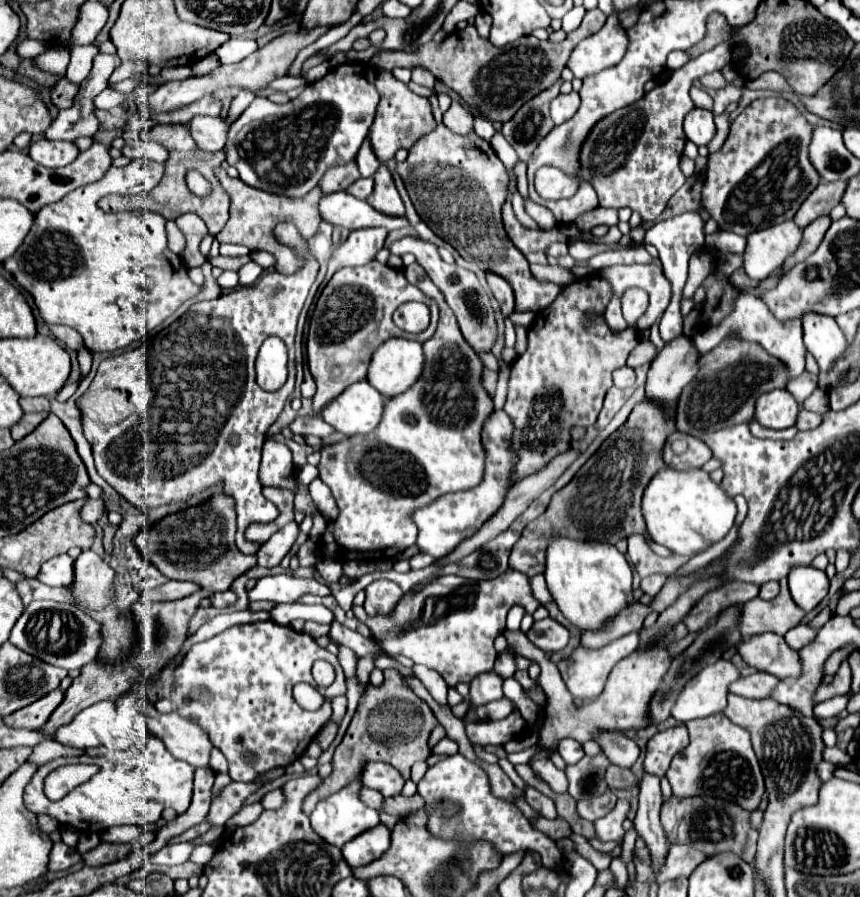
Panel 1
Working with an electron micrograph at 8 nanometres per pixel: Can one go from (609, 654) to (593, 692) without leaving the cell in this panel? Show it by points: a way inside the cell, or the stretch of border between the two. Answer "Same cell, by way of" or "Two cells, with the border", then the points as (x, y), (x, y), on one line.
Same cell, by way of (592, 673)

